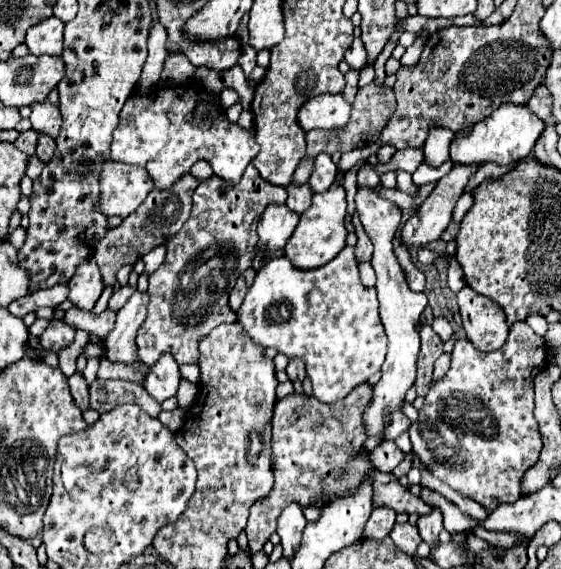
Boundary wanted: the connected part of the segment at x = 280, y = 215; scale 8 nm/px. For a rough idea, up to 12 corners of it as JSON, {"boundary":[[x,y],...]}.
{"boundary":[[269,205],[257,223],[253,269],[261,249],[283,249],[299,223],[287,205]]}

